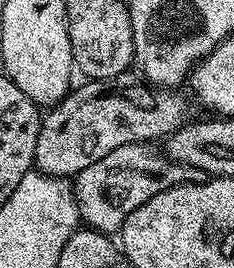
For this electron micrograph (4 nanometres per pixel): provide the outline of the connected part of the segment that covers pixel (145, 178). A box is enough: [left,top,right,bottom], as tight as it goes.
[75,143,207,233]

